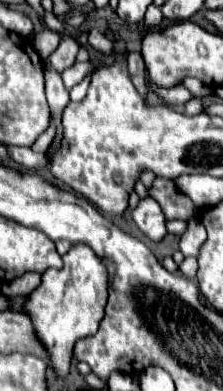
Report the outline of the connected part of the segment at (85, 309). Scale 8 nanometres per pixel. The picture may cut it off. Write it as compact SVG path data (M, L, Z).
M74 243L62 261L64 267L60 271L48 269L42 275L42 283L34 289L34 293L30 293L30 299L24 305L24 311L32 317L38 337L50 351L50 365L58 375L68 373L74 343L98 331L108 299L108 271L90 245Z

